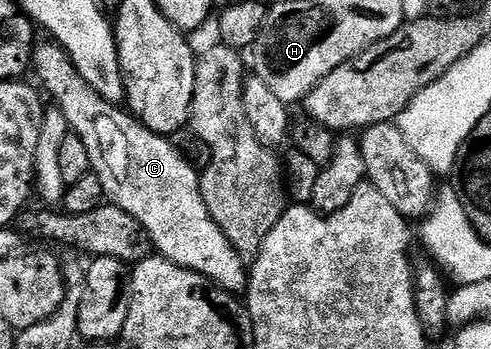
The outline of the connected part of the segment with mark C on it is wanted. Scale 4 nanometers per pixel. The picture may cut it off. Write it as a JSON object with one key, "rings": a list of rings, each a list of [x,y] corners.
{"rings":[[[44,40],[37,45],[32,51],[31,69],[34,74],[36,70],[37,76],[40,77],[39,85],[43,93],[47,97],[49,94],[52,97],[51,101],[59,106],[62,116],[66,116],[69,131],[77,134],[82,144],[86,144],[86,152],[90,152],[91,173],[96,174],[98,180],[102,180],[102,188],[111,205],[130,212],[130,216],[138,220],[138,224],[152,242],[155,253],[161,258],[169,258],[182,268],[190,268],[206,276],[229,294],[239,295],[247,291],[250,270],[245,259],[232,247],[230,240],[226,240],[222,228],[218,228],[218,224],[210,216],[206,200],[202,200],[198,170],[168,143],[171,141],[163,134],[150,132],[150,128],[142,125],[127,109],[98,96],[98,92],[94,92],[94,88],[90,88],[86,80],[82,80],[68,53],[55,42]]]}

